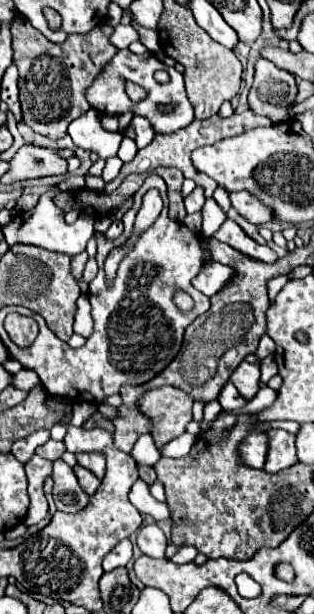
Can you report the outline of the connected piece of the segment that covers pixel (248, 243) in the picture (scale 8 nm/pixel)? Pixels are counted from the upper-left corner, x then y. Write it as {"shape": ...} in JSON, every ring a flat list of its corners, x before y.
{"shape":[[230,218,220,226,220,230,218,230,212,238,230,244,232,248,240,250,242,254,246,254,246,256,250,256,250,258,254,258,254,260,262,260,262,262,268,262,268,264,272,264,272,262,278,260,278,256,276,256,274,250,270,250,268,246,262,246,262,244,254,242,254,240,252,240,250,236,246,236,246,232,244,232,234,220,230,220]]}

